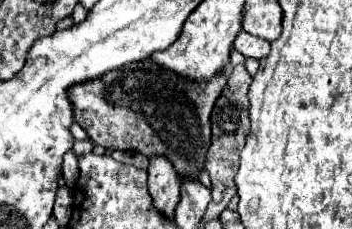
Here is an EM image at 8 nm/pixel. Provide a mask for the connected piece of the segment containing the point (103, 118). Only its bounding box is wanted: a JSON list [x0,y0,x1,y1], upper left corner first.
[70,61,226,179]

